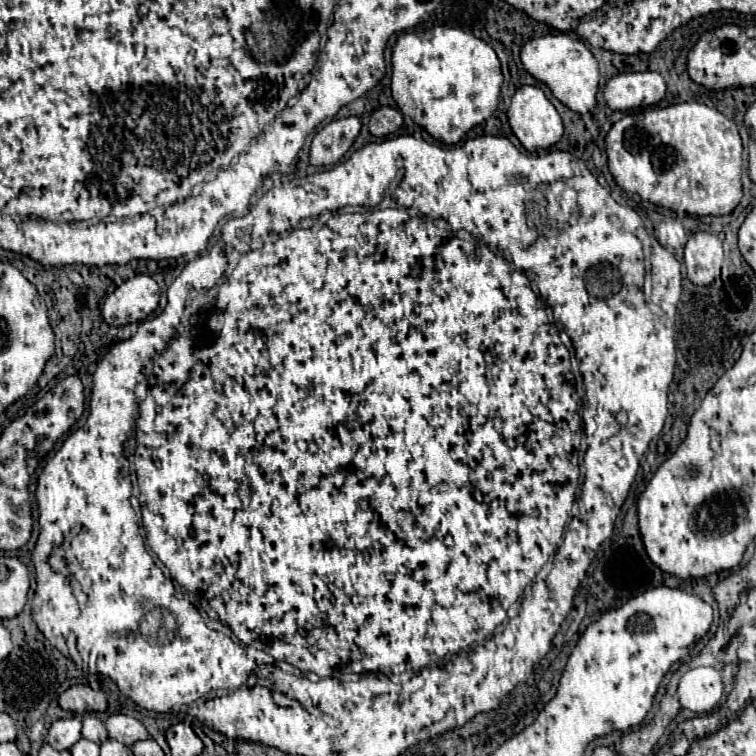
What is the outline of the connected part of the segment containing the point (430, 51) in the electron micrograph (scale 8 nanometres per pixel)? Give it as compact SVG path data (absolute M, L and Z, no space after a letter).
M436 26L430 30L404 32L396 40L396 46L392 50L392 96L402 114L410 116L432 138L444 144L458 144L470 128L488 120L498 106L500 88L502 88L500 60L492 46L488 46L474 34L468 34L460 28Z

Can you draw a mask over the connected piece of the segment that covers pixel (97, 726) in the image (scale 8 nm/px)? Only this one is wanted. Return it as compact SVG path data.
M84 716L82 724L84 724L84 728L82 728L84 738L88 738L92 742L98 742L98 744L108 740L108 732L106 732L104 724L96 716Z

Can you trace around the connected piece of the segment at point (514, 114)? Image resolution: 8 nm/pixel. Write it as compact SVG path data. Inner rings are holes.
M522 86L516 90L516 94L512 96L512 104L508 108L508 122L512 132L528 152L538 152L554 146L564 132L560 114L556 112L554 104L546 98L546 94L538 86Z

